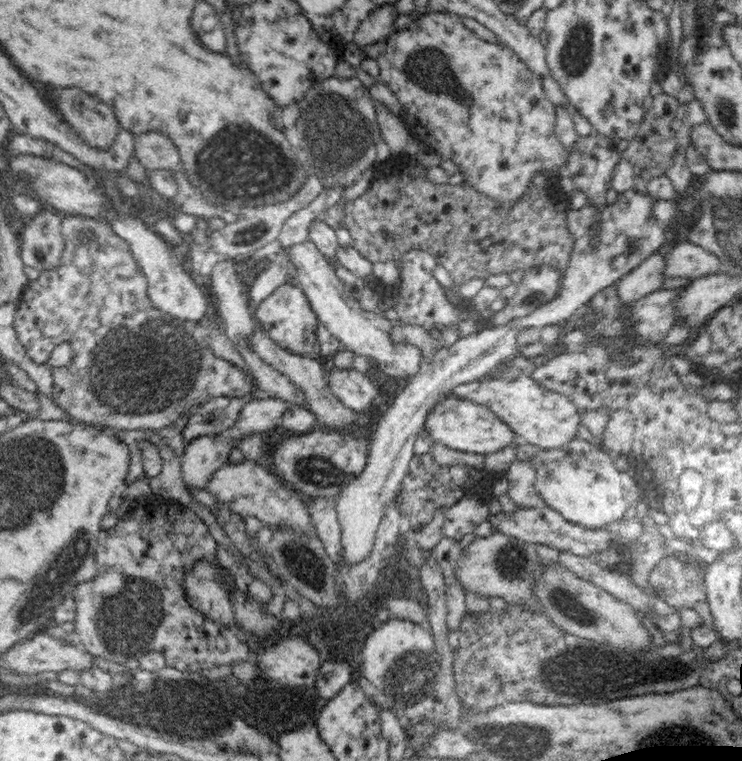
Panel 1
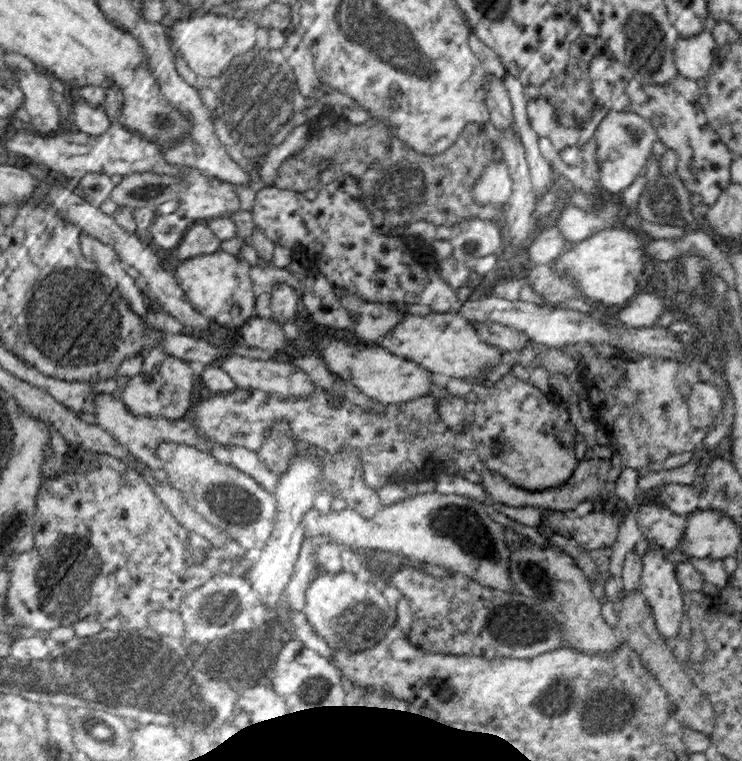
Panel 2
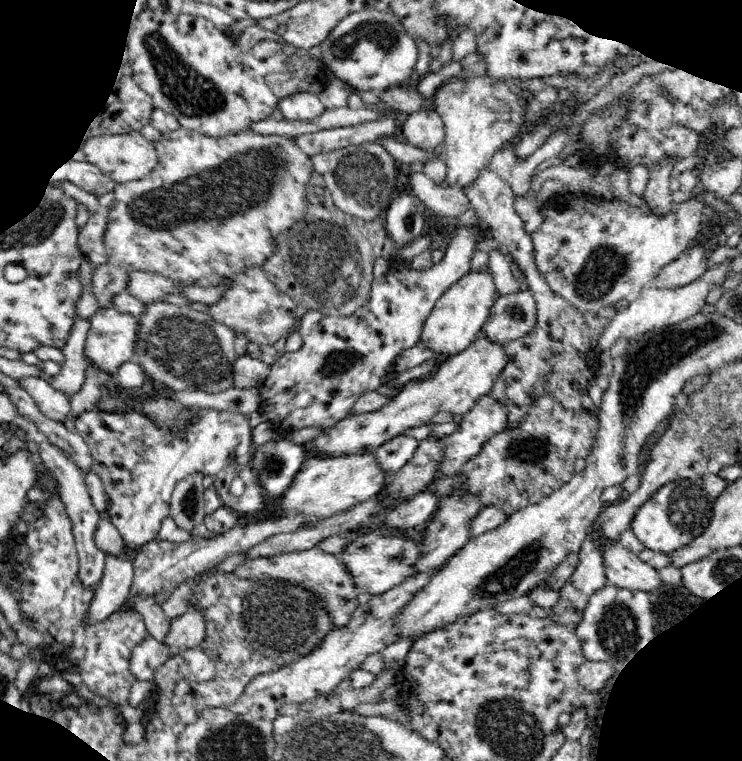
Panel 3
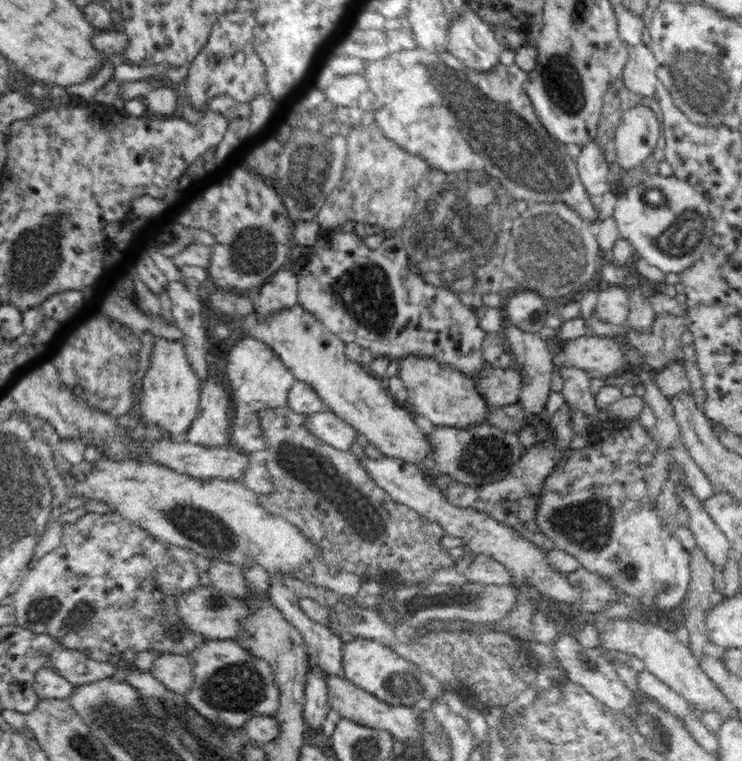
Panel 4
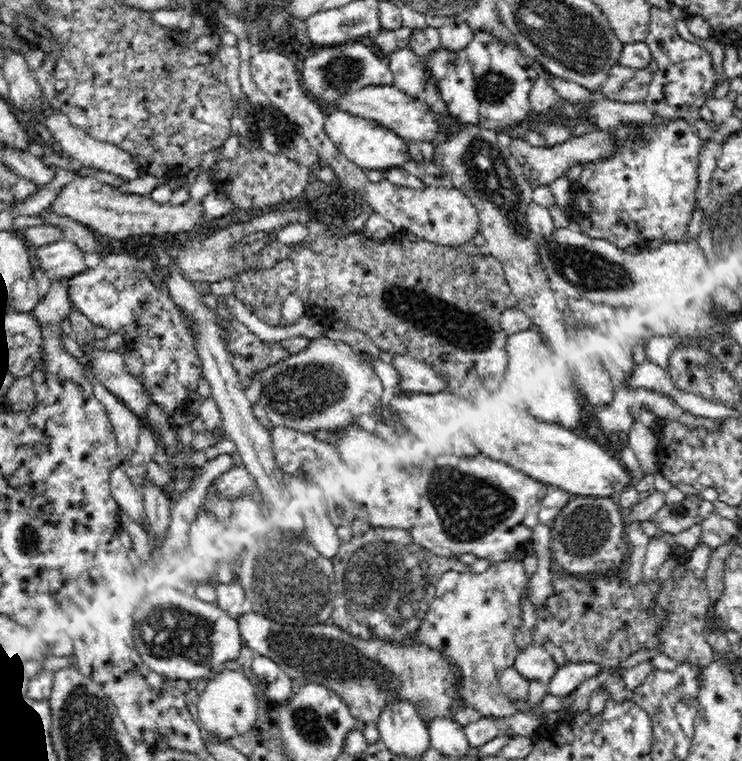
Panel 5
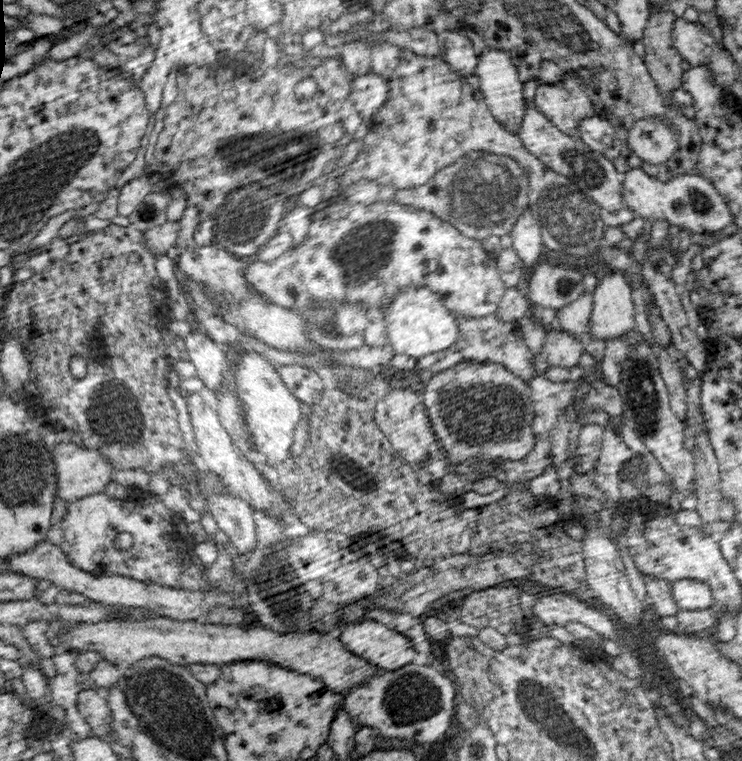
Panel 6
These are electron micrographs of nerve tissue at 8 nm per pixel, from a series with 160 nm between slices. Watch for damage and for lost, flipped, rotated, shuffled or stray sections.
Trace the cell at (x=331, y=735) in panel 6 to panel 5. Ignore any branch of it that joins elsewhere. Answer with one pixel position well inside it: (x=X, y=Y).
(x=409, y=78)

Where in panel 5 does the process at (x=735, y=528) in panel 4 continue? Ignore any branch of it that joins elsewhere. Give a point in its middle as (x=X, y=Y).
(x=17, y=341)

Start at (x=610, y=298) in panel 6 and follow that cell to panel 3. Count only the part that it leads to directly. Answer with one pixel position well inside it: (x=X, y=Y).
(x=425, y=129)

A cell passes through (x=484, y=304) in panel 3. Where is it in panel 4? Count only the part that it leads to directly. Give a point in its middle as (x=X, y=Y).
(x=444, y=398)

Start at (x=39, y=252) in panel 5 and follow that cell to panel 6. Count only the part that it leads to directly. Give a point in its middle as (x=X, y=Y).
(x=691, y=596)

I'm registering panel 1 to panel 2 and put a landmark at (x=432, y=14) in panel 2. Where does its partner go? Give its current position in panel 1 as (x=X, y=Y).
(x=513, y=76)

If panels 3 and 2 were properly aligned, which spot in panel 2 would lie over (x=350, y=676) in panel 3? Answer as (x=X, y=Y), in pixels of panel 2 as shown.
(x=52, y=406)

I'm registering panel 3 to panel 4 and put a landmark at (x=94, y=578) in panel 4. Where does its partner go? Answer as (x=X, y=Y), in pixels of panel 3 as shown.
(x=469, y=708)

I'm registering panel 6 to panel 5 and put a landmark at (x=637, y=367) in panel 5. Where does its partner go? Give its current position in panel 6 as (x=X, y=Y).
(x=170, y=378)

